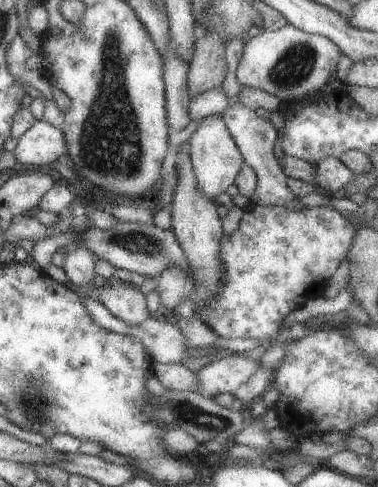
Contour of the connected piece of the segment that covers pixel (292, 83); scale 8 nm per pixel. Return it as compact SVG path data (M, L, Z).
M286 23L274 31L251 32L242 46L235 78L240 86L257 88L279 101L298 100L314 95L336 70L340 49L329 38L308 33Z

